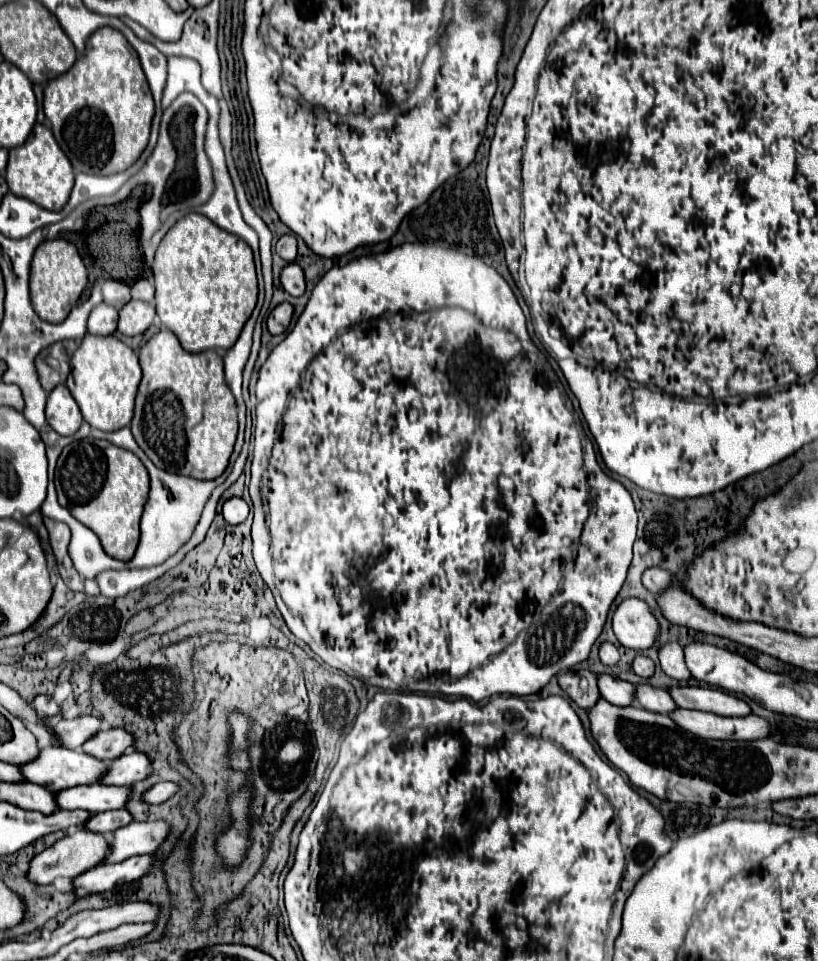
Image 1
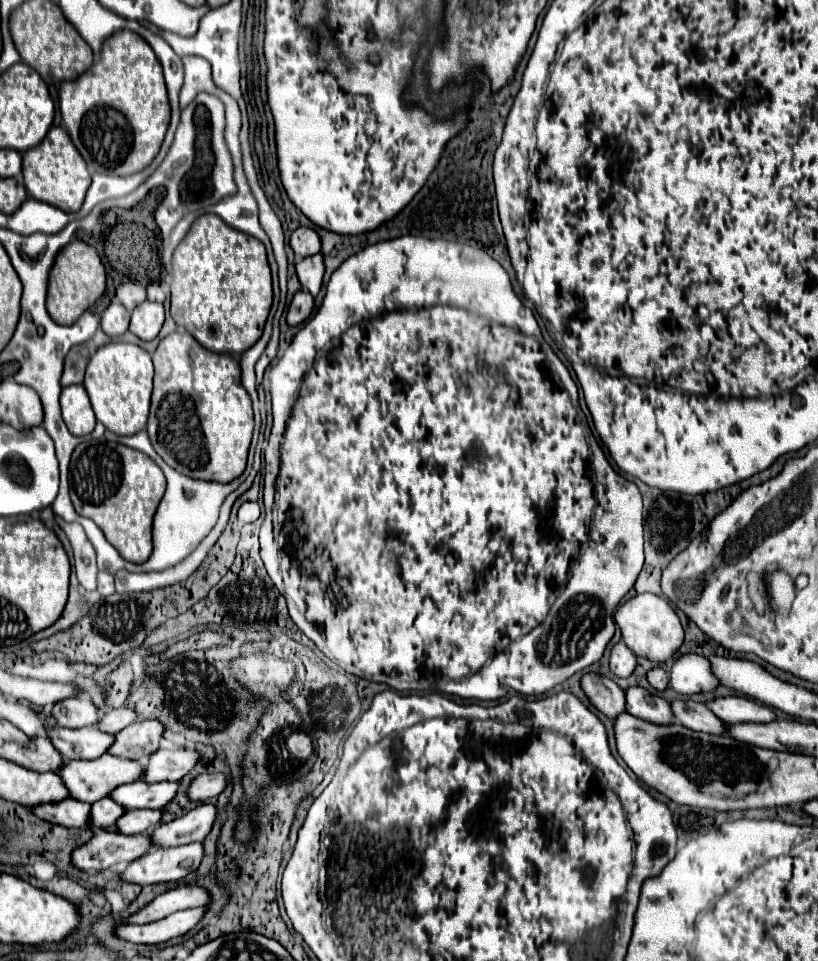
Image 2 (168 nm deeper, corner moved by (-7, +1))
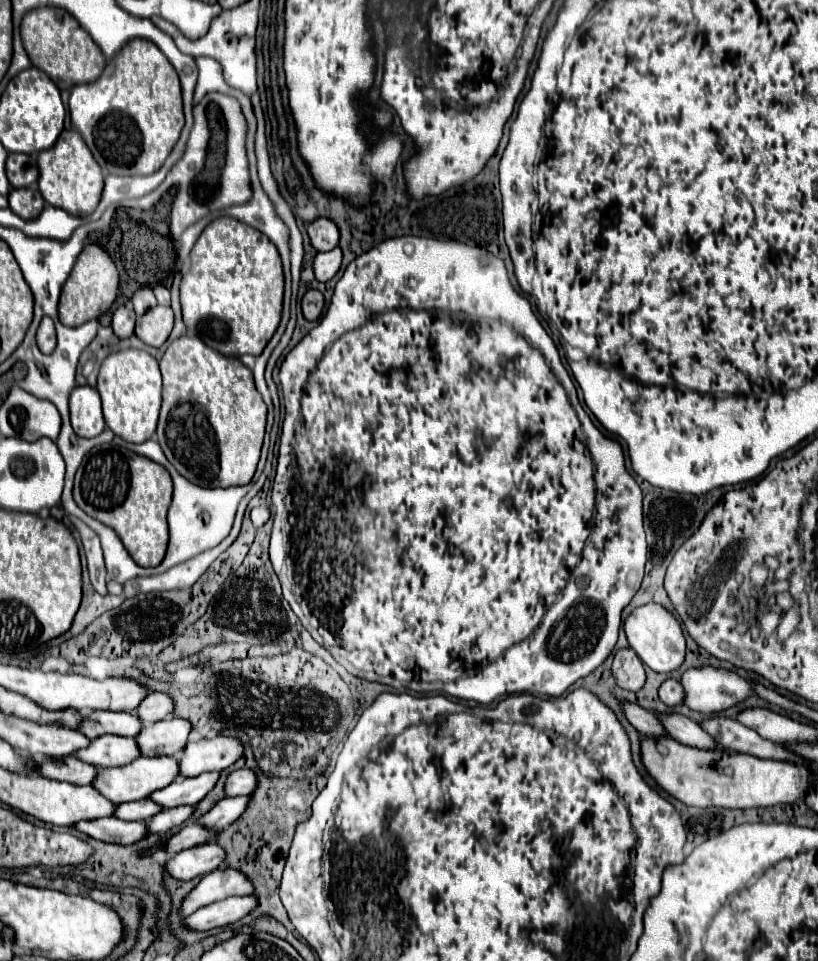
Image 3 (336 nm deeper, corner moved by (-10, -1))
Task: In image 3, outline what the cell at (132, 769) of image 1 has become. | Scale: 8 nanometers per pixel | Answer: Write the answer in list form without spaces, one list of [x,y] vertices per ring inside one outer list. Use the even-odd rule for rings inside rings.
[[[218,734],[212,740],[188,742],[180,758],[182,776],[198,776],[204,772],[222,772],[244,756],[244,744],[236,736]]]

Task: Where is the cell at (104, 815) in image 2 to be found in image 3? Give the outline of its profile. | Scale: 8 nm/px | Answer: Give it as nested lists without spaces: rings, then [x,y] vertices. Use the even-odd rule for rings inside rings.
[[[138,800],[138,802],[118,804],[114,816],[120,820],[148,820],[156,816],[158,810],[164,810],[164,808],[152,800]]]

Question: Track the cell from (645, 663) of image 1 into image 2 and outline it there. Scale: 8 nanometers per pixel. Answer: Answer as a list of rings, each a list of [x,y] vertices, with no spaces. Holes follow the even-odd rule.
[[[651,668],[647,672],[647,680],[655,690],[665,690],[667,684],[669,684],[669,676],[667,676],[667,672],[663,668]]]

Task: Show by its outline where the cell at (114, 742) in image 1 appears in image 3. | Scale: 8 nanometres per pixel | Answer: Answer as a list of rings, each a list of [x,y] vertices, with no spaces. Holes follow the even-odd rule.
[[[170,718],[144,726],[136,740],[144,756],[180,756],[190,732],[192,724],[188,720]]]

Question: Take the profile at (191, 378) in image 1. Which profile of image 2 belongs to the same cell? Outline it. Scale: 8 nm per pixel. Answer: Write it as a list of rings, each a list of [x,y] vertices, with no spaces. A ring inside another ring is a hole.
[[[173,332],[165,336],[155,354],[155,380],[151,396],[151,412],[147,422],[147,434],[155,452],[179,474],[199,480],[231,482],[241,476],[247,464],[247,452],[253,434],[253,408],[251,398],[241,386],[241,368],[229,354],[217,354],[205,350],[189,332]]]

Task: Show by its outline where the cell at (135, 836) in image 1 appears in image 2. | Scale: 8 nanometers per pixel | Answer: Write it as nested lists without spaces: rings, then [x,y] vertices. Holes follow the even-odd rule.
[[[201,804],[167,824],[157,824],[149,832],[149,840],[151,840],[151,846],[157,846],[157,848],[203,842],[213,822],[215,822],[215,806]]]

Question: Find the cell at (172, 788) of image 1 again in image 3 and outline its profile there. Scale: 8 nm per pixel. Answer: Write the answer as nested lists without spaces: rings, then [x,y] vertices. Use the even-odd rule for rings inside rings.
[[[250,768],[234,770],[226,780],[226,796],[244,796],[244,794],[250,796],[252,790],[256,790],[256,782],[258,776],[254,770]]]

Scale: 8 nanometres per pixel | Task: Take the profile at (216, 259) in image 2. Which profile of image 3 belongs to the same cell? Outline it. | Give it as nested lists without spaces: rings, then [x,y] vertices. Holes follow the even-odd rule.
[[[220,216],[210,222],[200,234],[198,242],[192,248],[192,266],[182,278],[180,286],[180,302],[182,316],[188,328],[188,334],[198,336],[210,348],[240,358],[244,354],[260,356],[264,346],[274,336],[280,318],[282,318],[282,296],[284,296],[284,272],[276,246],[268,240],[268,236],[260,234],[256,228],[242,224],[240,220]]]

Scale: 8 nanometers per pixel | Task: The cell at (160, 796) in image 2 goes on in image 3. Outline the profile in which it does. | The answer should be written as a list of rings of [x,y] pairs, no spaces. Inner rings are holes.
[[[206,772],[194,778],[178,778],[170,786],[156,790],[150,800],[164,808],[176,808],[182,804],[198,804],[218,782],[220,772]]]

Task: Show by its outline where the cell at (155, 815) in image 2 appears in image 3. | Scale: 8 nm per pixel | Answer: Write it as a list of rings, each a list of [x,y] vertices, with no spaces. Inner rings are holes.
[[[176,806],[176,808],[162,810],[160,814],[156,814],[154,818],[148,820],[148,830],[152,834],[164,834],[164,832],[184,824],[194,814],[194,810],[196,810],[196,806]]]

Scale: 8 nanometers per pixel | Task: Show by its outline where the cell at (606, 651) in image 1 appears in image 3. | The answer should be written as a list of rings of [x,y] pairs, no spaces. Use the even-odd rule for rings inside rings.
[[[624,648],[624,650],[618,650],[614,654],[612,674],[614,674],[616,684],[620,688],[632,690],[632,692],[638,692],[646,682],[644,664],[642,664],[642,660],[638,658],[638,654],[632,648]]]

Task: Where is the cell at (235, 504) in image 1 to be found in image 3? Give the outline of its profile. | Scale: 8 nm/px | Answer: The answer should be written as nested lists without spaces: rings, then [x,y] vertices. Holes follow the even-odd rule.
[[[258,506],[258,508],[252,508],[252,524],[256,526],[256,528],[260,528],[262,524],[266,524],[268,522],[268,518],[270,518],[270,510],[268,510],[268,506]]]

